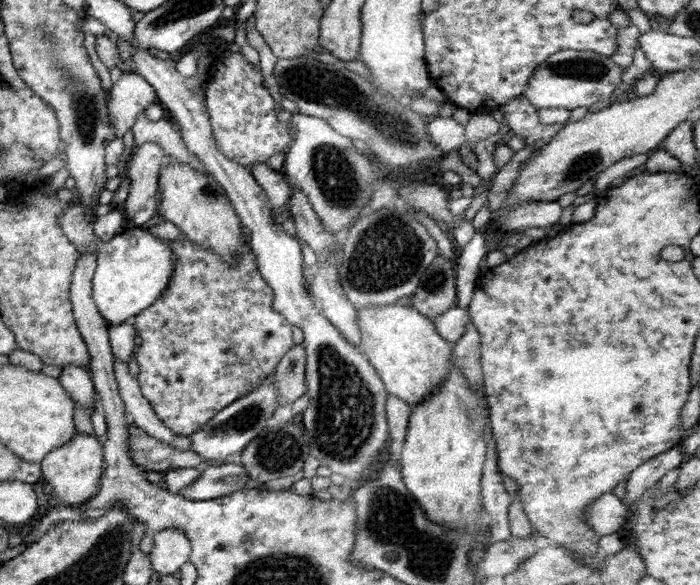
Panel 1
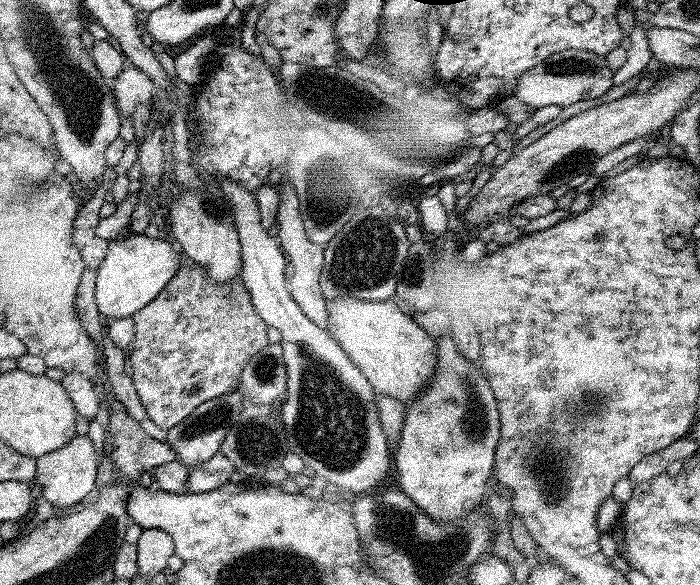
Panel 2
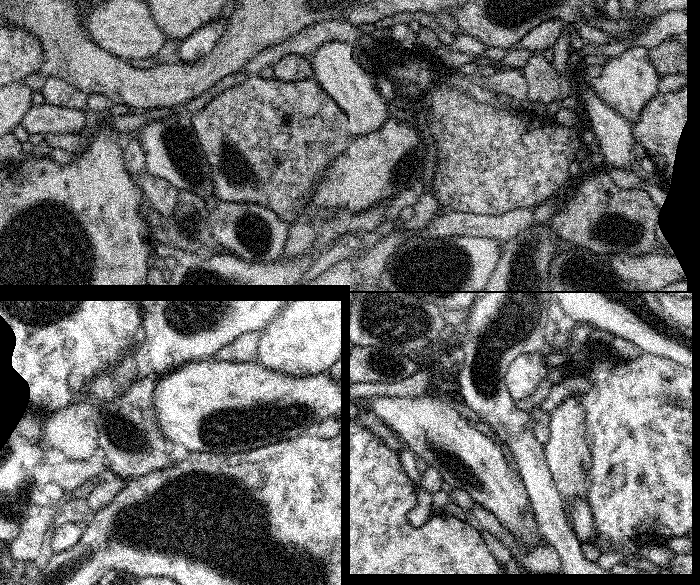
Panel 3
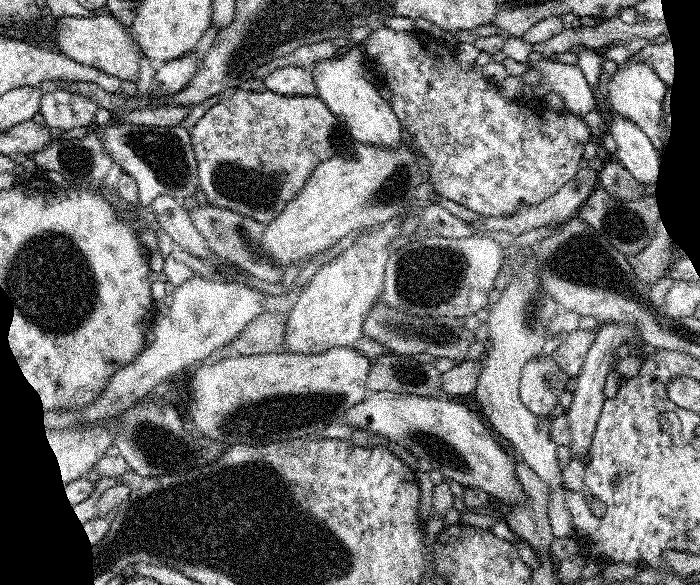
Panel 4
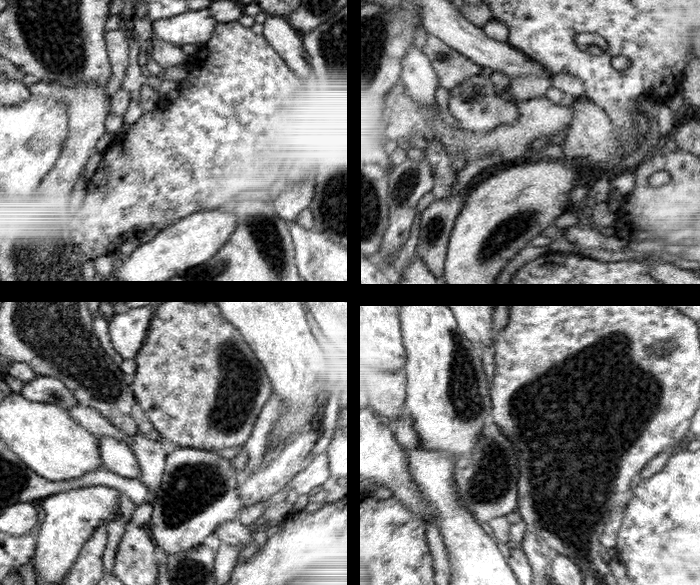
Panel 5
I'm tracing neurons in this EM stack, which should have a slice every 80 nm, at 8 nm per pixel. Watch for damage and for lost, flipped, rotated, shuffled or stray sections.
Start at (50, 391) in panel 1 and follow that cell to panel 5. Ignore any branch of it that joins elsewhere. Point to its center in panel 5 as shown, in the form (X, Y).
(43, 437)

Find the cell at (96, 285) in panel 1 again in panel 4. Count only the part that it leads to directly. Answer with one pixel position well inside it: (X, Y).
(355, 101)

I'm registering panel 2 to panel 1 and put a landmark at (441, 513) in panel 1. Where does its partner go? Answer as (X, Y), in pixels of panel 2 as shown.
(444, 525)

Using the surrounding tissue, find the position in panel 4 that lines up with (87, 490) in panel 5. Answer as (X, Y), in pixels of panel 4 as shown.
(126, 57)

